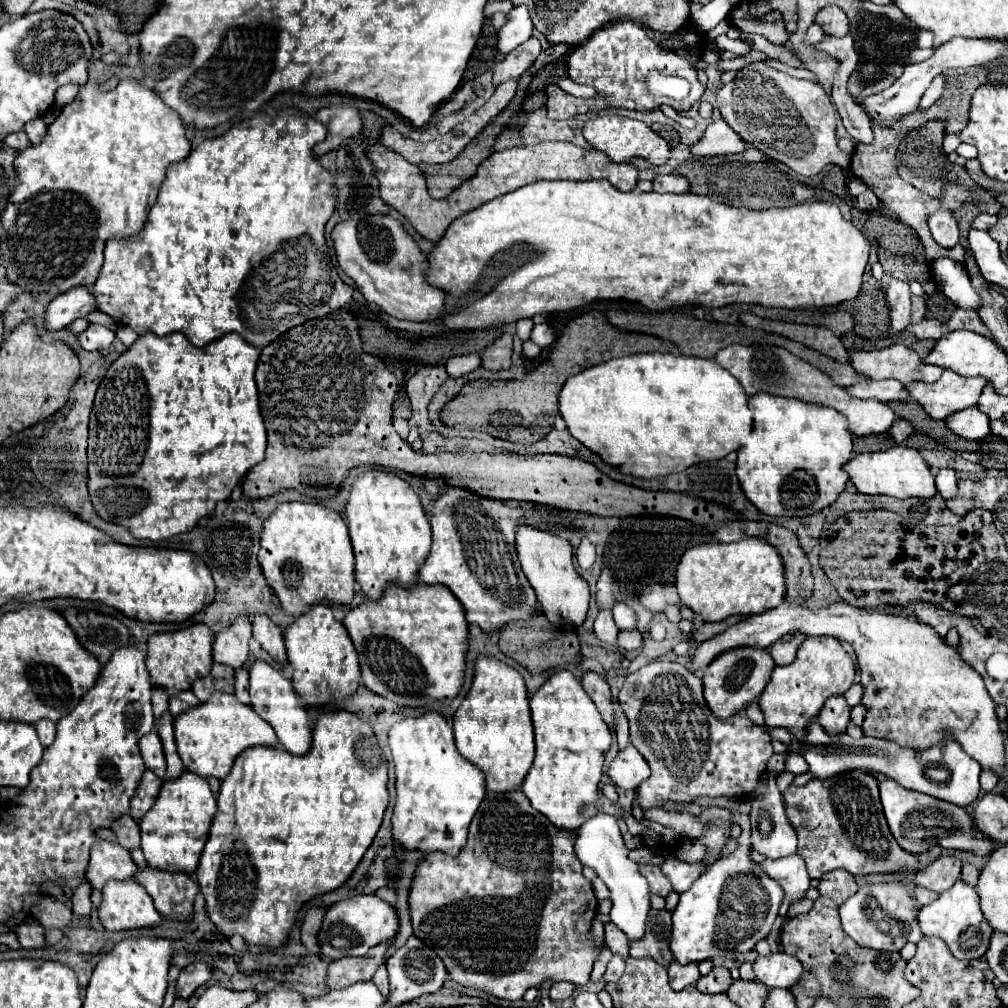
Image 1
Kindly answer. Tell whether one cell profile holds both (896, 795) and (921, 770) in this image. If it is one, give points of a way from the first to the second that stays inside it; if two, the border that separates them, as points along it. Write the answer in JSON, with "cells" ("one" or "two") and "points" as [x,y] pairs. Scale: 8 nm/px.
{"cells":"two","points":[[887,777],[896,780],[898,784],[901,784],[908,790],[927,794],[956,804],[956,806],[966,807]]}

